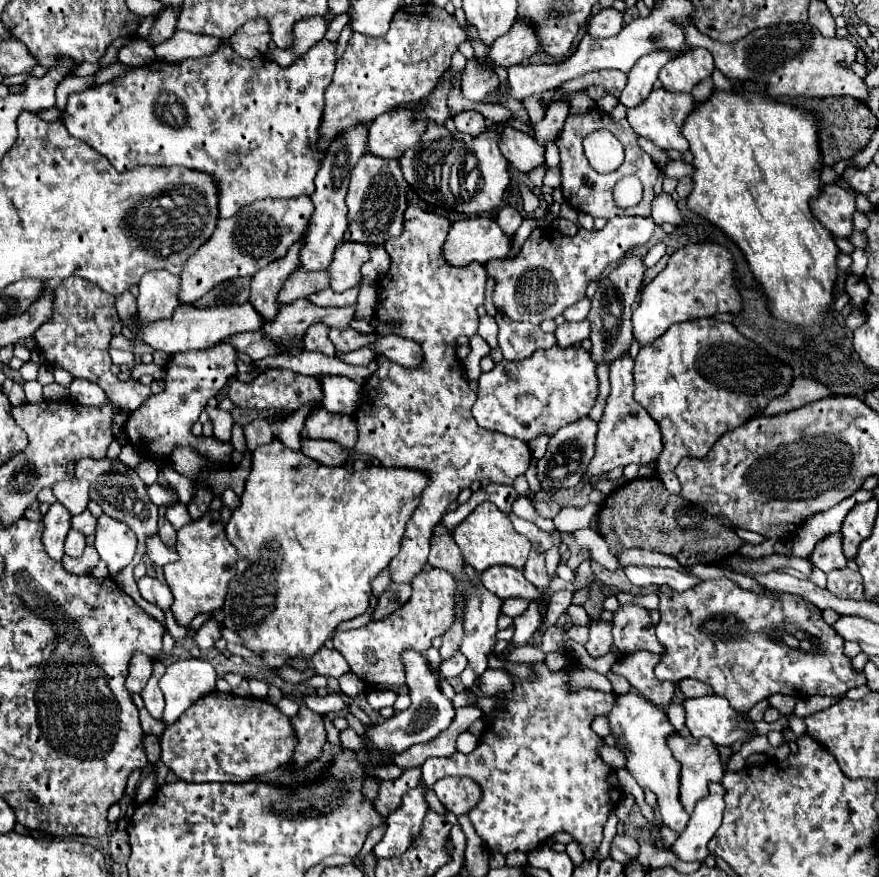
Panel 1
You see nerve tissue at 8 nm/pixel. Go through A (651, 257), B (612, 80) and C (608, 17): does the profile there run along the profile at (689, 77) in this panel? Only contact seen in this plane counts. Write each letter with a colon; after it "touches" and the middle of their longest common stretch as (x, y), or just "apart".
A: apart
B: apart
C: apart

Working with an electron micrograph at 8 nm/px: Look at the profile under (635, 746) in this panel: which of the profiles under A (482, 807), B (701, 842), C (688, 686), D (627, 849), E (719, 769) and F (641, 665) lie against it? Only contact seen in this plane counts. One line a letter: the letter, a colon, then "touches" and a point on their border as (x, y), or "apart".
A: touches (612, 705)
B: touches (686, 824)
C: apart
D: apart
E: touches (679, 774)
F: touches (648, 699)

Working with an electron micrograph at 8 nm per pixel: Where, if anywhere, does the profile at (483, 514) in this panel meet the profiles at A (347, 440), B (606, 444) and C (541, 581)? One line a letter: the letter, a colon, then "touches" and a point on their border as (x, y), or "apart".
A: apart
B: apart
C: touches (526, 559)

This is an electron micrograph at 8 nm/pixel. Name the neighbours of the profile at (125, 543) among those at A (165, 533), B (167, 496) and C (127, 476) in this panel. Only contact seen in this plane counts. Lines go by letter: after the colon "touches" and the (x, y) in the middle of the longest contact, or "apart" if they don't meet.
A: apart
B: apart
C: touches (123, 523)

